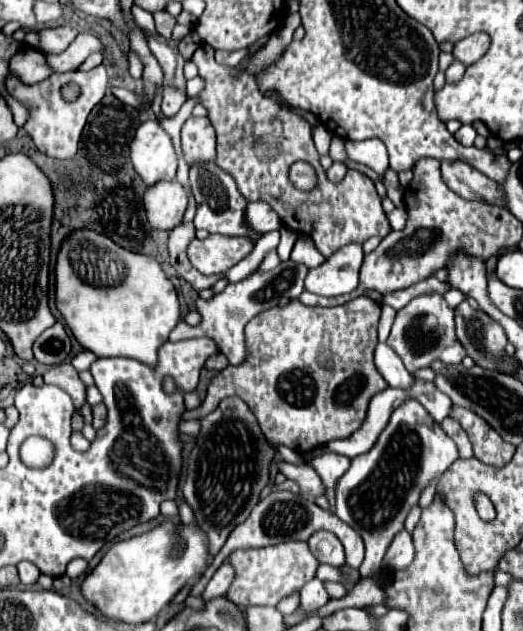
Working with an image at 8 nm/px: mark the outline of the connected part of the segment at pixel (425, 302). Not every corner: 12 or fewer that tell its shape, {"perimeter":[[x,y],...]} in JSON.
{"perimeter":[[420,295],[396,313],[386,343],[408,371],[466,357],[454,311]]}

